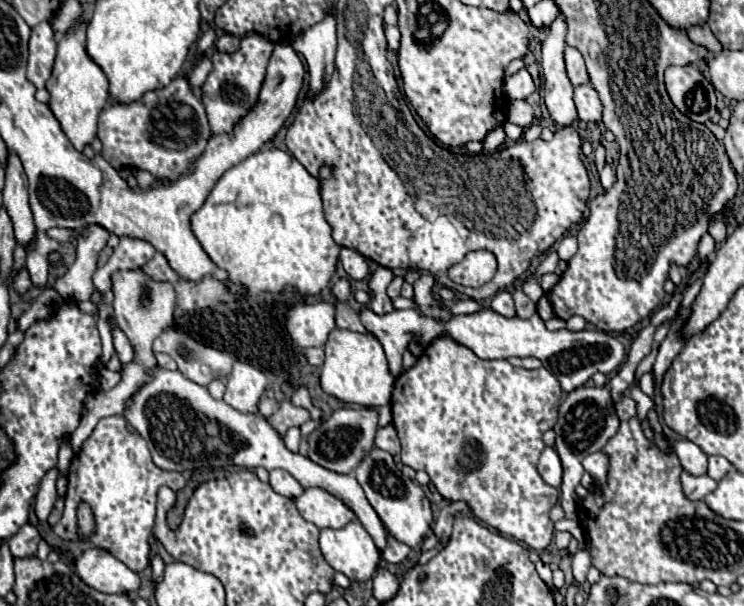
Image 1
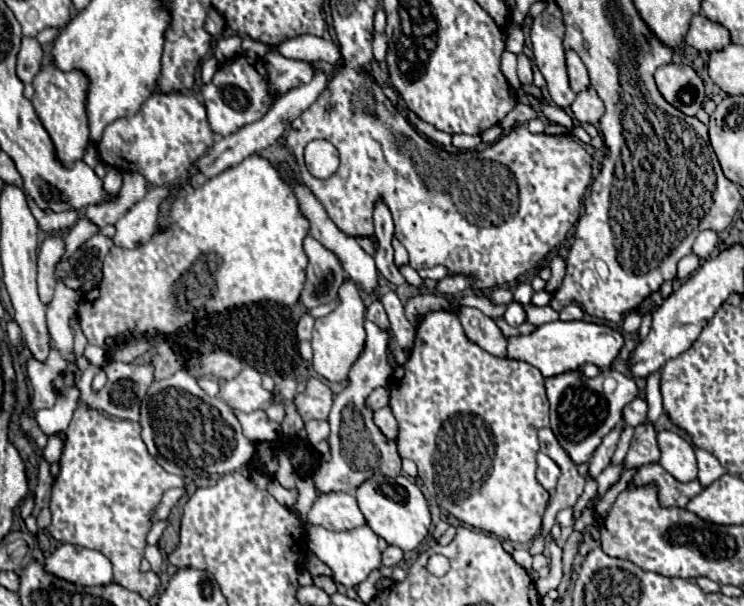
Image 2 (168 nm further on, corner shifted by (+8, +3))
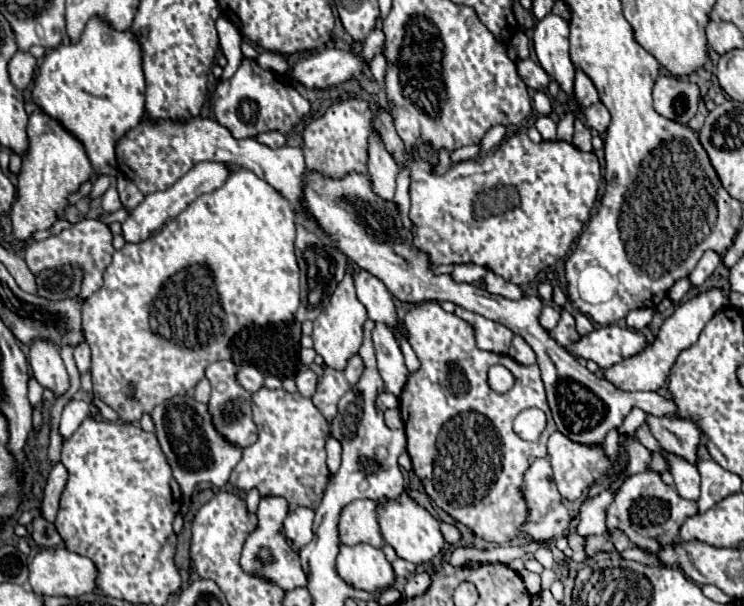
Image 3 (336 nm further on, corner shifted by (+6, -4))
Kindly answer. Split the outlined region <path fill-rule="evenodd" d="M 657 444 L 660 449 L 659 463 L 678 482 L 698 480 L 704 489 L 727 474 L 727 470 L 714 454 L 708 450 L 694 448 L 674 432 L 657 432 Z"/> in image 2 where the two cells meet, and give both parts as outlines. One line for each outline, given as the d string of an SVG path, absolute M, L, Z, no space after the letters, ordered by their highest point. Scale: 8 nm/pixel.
M662 430L657 432L657 444L660 449L659 463L669 474L678 482L697 480L695 448L687 440L674 432Z
M696 447L695 456L698 465L697 480L700 482L702 489L707 488L715 480L719 480L721 476L727 474L727 470L720 464L718 458L708 450L701 450L701 448Z

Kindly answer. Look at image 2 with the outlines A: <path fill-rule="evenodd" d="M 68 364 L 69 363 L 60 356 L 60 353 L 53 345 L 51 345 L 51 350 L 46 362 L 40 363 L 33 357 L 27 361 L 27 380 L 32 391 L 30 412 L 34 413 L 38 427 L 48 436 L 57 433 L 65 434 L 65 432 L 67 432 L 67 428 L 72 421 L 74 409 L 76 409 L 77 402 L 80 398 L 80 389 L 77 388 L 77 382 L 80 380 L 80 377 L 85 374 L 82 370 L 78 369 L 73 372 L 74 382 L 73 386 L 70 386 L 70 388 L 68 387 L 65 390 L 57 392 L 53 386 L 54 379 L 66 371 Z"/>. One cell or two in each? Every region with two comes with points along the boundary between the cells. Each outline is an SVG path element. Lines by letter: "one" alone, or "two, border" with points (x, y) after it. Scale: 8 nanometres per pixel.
A: two, border (58, 392), (55, 401), (50, 407), (40, 408), (33, 412)

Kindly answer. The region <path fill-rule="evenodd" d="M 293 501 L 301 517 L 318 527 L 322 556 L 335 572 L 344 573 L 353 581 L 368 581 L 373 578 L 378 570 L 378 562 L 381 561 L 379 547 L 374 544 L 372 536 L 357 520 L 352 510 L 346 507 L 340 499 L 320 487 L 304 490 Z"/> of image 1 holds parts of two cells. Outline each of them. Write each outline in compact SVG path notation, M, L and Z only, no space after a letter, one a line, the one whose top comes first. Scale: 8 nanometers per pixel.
M320 487L308 488L293 500L297 511L305 521L318 527L340 529L349 521L357 520L354 512L340 499Z
M358 520L349 521L340 529L324 528L319 530L319 547L324 560L333 567L335 572L344 573L353 581L368 581L373 578L381 561L379 547L374 544L372 536Z

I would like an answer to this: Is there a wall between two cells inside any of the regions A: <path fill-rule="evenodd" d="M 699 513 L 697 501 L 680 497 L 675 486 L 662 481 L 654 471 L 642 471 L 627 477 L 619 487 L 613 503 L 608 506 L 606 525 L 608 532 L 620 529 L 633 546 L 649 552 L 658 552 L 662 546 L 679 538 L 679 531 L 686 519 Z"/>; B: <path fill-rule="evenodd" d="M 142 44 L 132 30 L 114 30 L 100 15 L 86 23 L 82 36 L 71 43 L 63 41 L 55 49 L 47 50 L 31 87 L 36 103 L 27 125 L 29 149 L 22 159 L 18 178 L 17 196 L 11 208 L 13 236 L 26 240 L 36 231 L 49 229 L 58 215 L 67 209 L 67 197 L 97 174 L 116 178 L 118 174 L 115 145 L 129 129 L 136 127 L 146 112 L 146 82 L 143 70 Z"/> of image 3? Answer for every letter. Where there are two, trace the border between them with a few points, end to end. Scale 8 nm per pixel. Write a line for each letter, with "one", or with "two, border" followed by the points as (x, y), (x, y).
A: one
B: two, border (37, 107), (39, 106), (58, 120), (80, 141), (85, 149), (92, 170), (96, 174)

